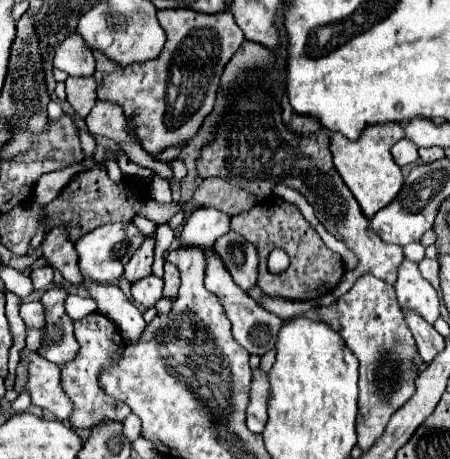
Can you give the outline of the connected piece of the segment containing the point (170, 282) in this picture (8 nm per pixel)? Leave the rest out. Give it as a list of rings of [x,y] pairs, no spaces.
[[[166,262],[164,264],[164,296],[176,296],[178,294],[178,286],[180,286],[178,270],[176,270],[176,266]]]

